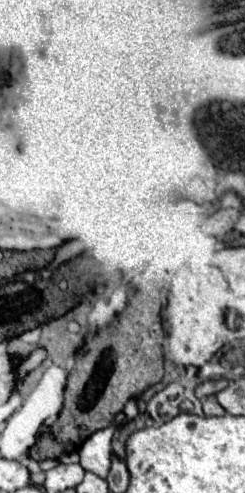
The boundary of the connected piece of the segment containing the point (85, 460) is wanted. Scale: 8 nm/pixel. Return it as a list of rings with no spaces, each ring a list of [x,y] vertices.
[[[119,412],[115,418],[113,424],[100,430],[100,433],[92,435],[84,447],[78,451],[80,455],[80,465],[88,471],[94,471],[102,477],[108,475],[110,471],[110,455],[112,455],[112,438],[116,430],[118,422],[122,422],[125,419],[123,412]]]

